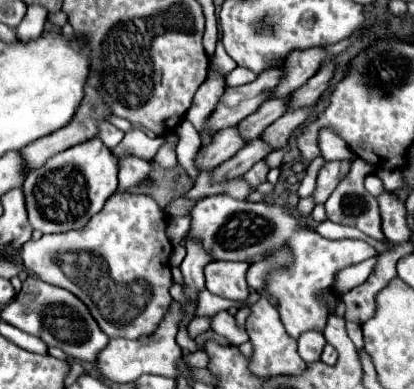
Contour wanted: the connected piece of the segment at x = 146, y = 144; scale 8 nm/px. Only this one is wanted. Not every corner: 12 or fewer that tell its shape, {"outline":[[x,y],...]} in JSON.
{"outline":[[143,131],[125,133],[111,149],[117,159],[139,157],[151,161],[165,143],[151,139]]}

